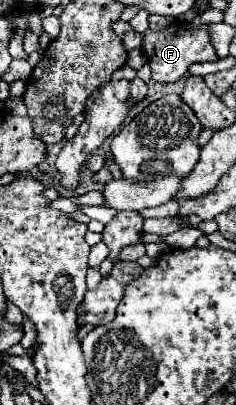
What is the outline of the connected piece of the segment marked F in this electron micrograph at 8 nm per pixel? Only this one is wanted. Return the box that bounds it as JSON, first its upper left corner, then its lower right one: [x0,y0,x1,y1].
[141,22,217,82]

